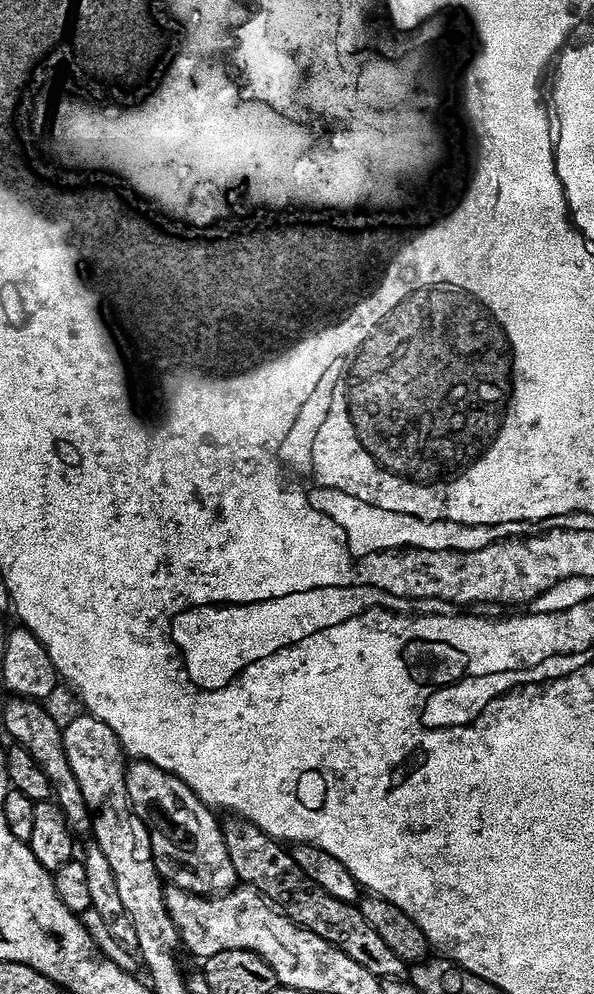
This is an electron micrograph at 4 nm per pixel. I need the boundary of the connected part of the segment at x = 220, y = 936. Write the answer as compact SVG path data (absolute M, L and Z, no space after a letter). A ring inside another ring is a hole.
M237 886L219 896L195 896L181 888L175 891L168 888L164 898L181 945L189 948L197 958L222 954L222 950L250 950L264 959L276 976L280 973L280 964L276 964L276 944L280 944L280 940L284 940L284 944L292 940L292 944L296 944L296 936L304 929L265 900L257 888ZM174 895L183 900L180 906L176 906ZM280 932L284 932L284 936L280 936Z

